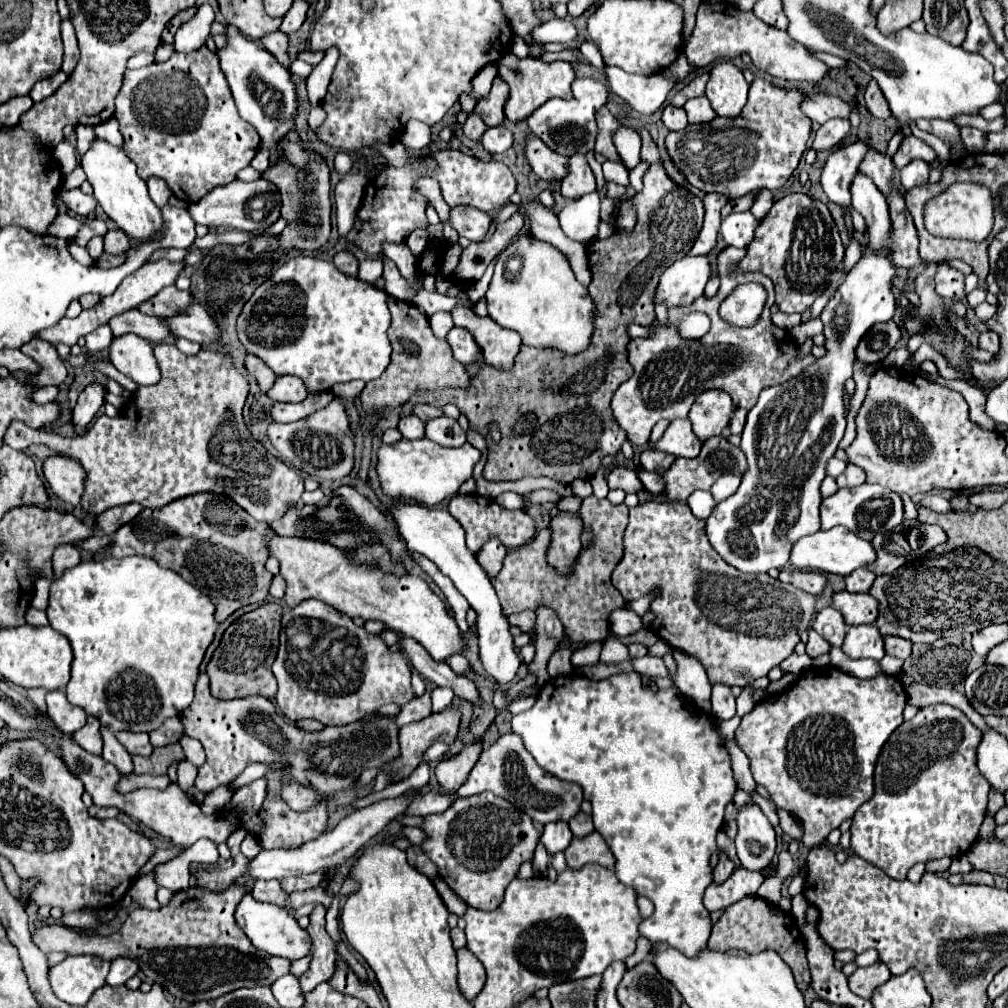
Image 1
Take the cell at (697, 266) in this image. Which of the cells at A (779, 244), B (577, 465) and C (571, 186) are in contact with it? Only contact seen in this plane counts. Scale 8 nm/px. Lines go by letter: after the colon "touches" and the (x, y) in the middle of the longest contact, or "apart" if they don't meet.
A: apart
B: touches (663, 272)
C: apart

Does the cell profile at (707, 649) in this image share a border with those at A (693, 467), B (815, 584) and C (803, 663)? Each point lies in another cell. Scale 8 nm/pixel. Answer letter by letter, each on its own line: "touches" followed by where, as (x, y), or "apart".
A: touches (676, 501)
B: touches (796, 587)
C: touches (786, 657)

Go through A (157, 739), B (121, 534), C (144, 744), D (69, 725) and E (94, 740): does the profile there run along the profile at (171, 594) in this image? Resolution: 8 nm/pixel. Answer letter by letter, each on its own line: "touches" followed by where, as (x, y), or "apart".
A: touches (163, 722)
B: touches (169, 569)
C: touches (121, 743)
D: touches (73, 704)
E: touches (100, 730)

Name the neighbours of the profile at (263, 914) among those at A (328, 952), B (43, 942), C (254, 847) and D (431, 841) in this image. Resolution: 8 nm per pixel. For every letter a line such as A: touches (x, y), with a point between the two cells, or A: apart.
A: touches (311, 939)
B: touches (249, 938)
C: apart
D: apart

